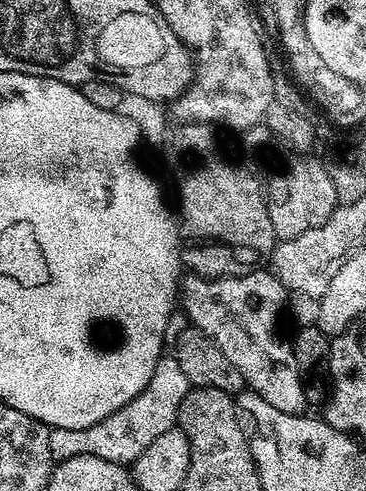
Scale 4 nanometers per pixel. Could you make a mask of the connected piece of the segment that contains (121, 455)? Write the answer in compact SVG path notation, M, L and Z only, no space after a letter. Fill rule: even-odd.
M164 355L159 358L157 367L154 368L153 375L149 383L133 399L119 408L112 415L107 416L92 427L85 428L55 428L50 433L50 451L54 460L67 460L69 458L89 455L105 459L106 461L117 462L119 464L130 464L142 454L157 437L160 437L165 431L172 429L178 422L178 417L182 412L182 405L185 398L191 390L191 384L188 377L181 370L178 360L171 355Z

